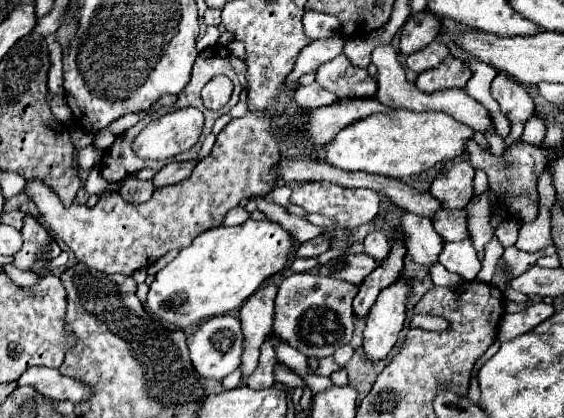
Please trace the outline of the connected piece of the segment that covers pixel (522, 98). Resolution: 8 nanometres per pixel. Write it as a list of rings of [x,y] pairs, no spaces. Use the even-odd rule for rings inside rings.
[[[498,73],[496,79],[492,81],[492,89],[490,89],[492,97],[498,101],[500,105],[500,111],[508,117],[510,121],[510,139],[508,143],[512,141],[518,141],[522,137],[522,131],[524,131],[524,125],[526,121],[534,115],[534,101],[530,99],[530,95],[526,93],[526,89],[516,83],[514,79]]]

